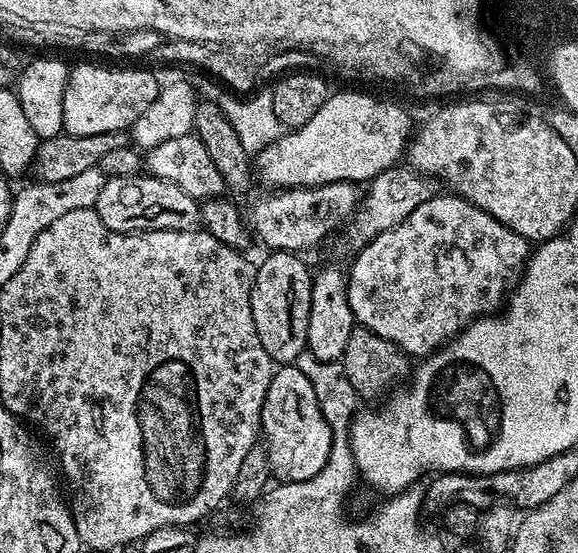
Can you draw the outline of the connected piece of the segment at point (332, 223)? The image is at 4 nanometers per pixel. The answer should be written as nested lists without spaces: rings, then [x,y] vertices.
[[[331,182],[321,186],[299,186],[293,190],[273,189],[260,194],[252,202],[252,211],[246,214],[250,230],[268,245],[269,251],[303,252],[319,242],[324,242],[332,233],[343,231],[352,221],[362,194],[353,183]]]

